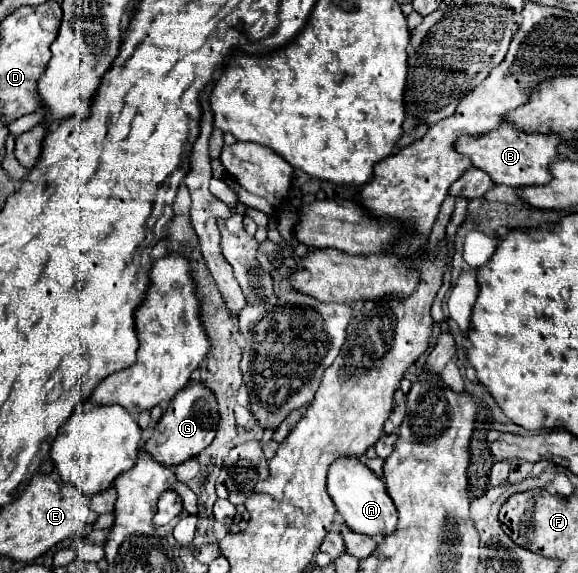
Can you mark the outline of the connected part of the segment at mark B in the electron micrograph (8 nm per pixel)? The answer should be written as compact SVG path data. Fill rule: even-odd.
M500 125L488 133L474 137L460 137L454 141L454 149L466 155L474 167L486 171L496 185L508 187L528 187L528 185L546 185L550 177L550 163L556 157L556 145L562 139L558 135L526 135L512 125Z

